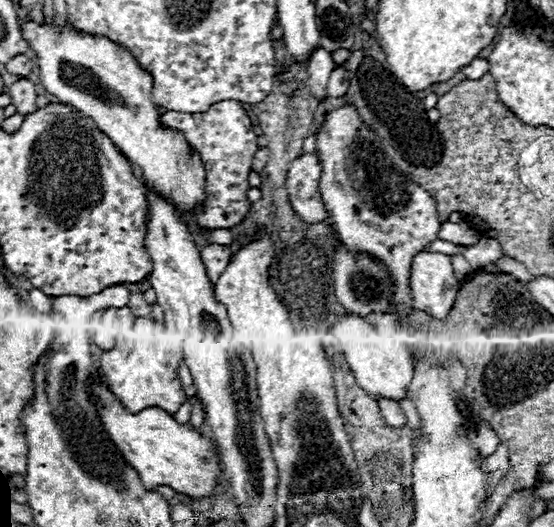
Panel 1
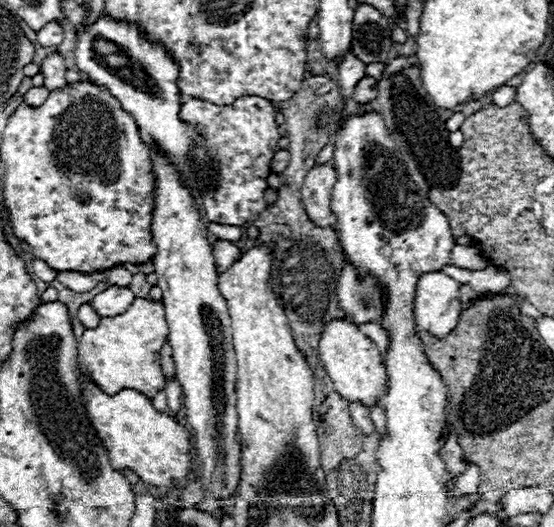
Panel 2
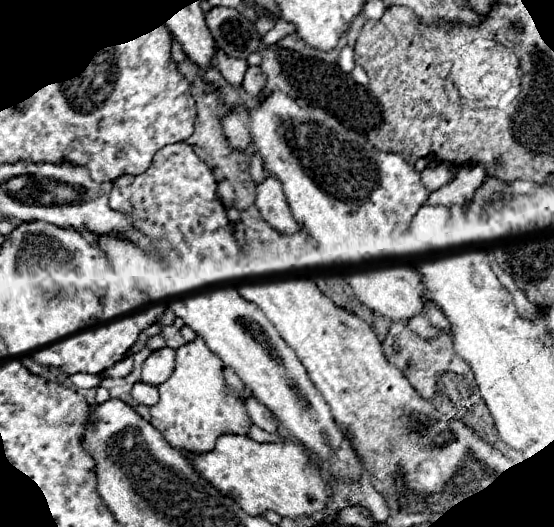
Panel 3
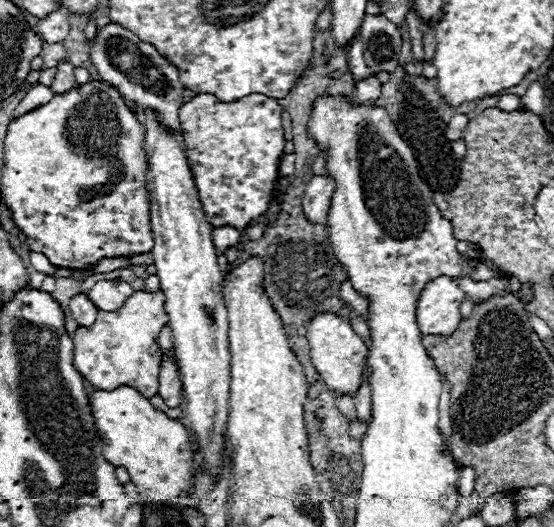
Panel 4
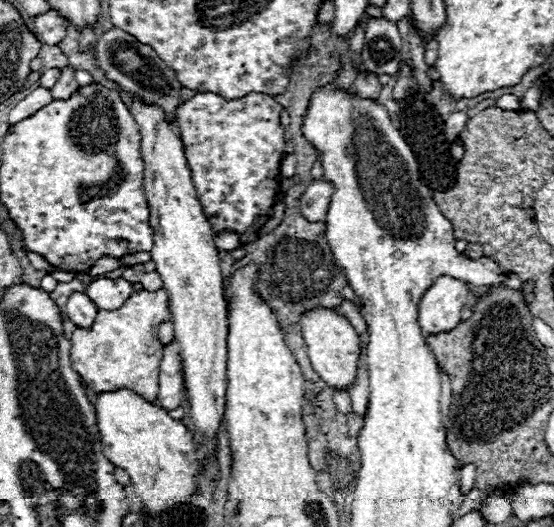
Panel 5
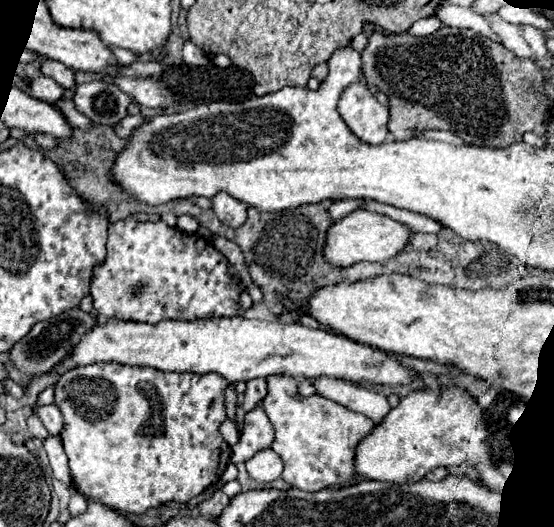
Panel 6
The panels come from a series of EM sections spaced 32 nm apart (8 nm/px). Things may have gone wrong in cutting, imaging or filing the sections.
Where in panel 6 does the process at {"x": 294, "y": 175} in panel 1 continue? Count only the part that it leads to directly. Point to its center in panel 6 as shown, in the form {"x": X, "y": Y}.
{"x": 234, "y": 213}

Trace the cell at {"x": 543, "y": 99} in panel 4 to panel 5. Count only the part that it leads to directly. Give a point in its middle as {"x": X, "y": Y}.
{"x": 530, "y": 102}

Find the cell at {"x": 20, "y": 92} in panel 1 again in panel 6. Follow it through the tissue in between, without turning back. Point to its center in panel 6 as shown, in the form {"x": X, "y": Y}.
{"x": 53, "y": 419}

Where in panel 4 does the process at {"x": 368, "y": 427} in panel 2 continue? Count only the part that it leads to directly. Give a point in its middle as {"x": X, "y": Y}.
{"x": 345, "y": 403}

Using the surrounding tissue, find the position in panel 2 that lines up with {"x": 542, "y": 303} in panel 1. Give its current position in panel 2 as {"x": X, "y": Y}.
{"x": 541, "y": 338}

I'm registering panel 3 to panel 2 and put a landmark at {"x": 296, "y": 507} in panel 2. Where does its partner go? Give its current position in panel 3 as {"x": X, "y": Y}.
{"x": 426, "y": 448}

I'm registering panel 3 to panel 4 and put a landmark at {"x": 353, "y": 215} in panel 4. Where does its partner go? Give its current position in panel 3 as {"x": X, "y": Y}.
{"x": 314, "y": 206}

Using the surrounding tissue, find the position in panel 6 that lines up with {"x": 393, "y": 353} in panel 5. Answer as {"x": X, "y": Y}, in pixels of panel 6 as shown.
{"x": 396, "y": 178}

